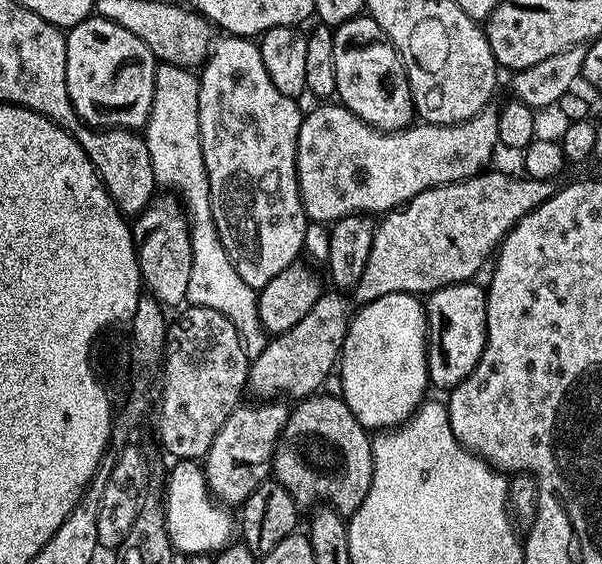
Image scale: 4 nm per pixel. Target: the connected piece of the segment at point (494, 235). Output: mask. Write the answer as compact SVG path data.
M486 169L475 178L465 178L461 182L449 182L446 186L433 186L419 192L410 202L402 202L395 210L388 211L382 222L376 223L371 244L371 256L353 287L352 297L364 304L379 300L379 296L388 294L415 294L428 296L433 291L450 286L456 282L468 282L476 279L477 273L485 266L485 261L494 257L501 241L512 230L513 225L523 216L527 216L539 204L559 189L552 178L535 180L528 176L512 178L501 170Z

